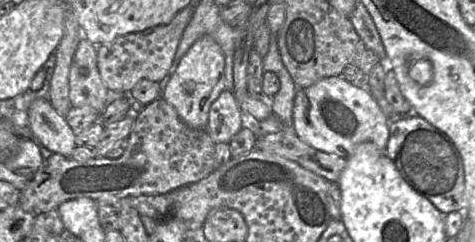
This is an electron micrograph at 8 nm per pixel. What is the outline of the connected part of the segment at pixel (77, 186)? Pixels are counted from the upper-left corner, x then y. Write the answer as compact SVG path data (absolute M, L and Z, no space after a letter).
M162 97L145 106L139 104L139 108L129 135L129 145L121 157L76 161L70 156L54 153L43 161L30 183L21 190L18 202L21 208L38 215L80 197L100 200L164 194L198 182L216 169L216 144L206 128L189 126Z

